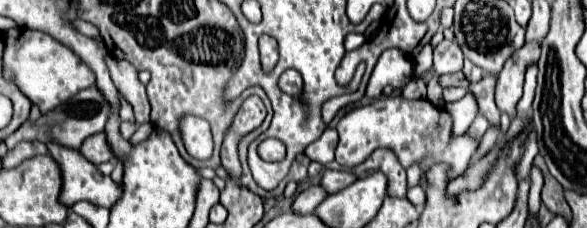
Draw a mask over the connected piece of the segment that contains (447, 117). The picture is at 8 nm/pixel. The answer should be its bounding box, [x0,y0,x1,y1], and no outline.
[335,96,479,178]

